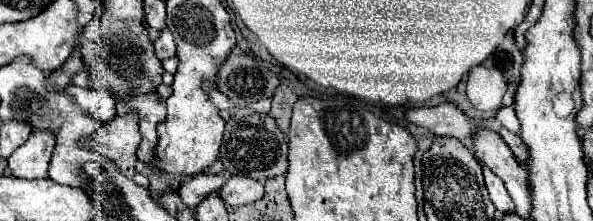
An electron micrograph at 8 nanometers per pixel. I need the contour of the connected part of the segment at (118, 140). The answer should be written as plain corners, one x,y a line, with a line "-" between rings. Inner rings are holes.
118,115
116,119
112,119
108,125
100,127
94,137
90,137
90,143
84,141
86,145
90,145
90,149
96,149
100,155
116,161
116,165
120,165
120,169
124,169
124,175
126,177
134,177
138,171
136,171
136,163
138,163
138,157
136,157
136,149
140,145
140,125
138,125
138,115

